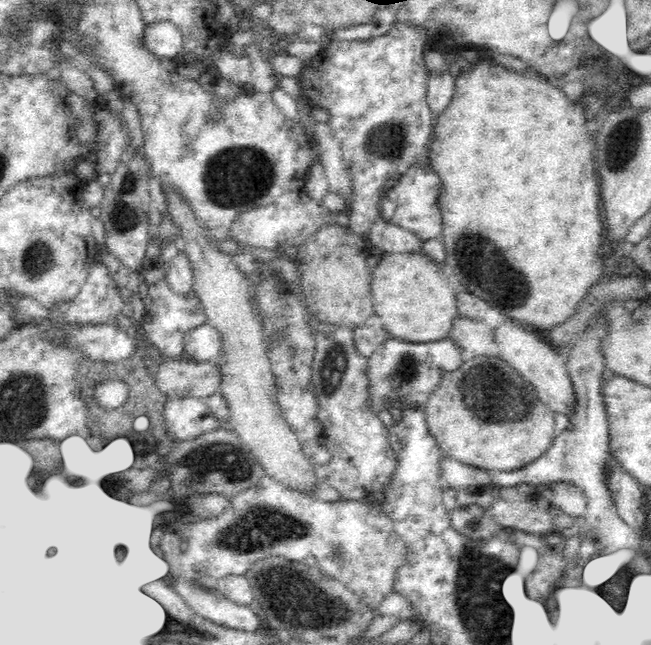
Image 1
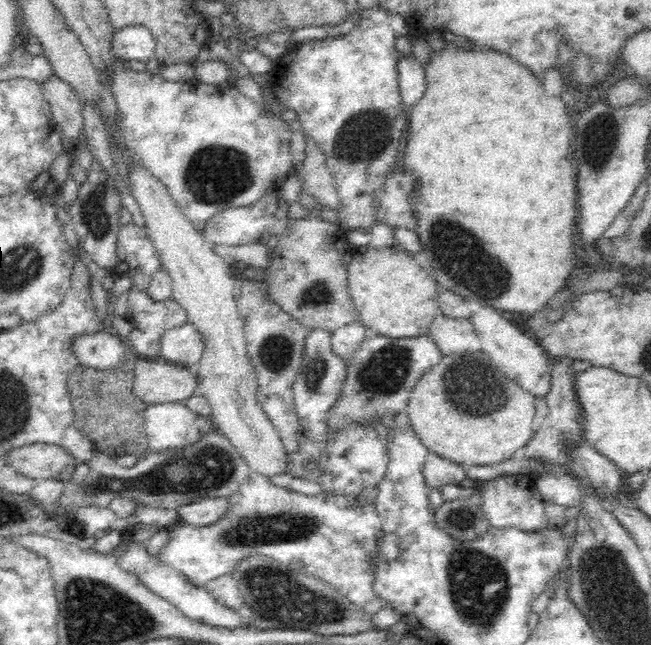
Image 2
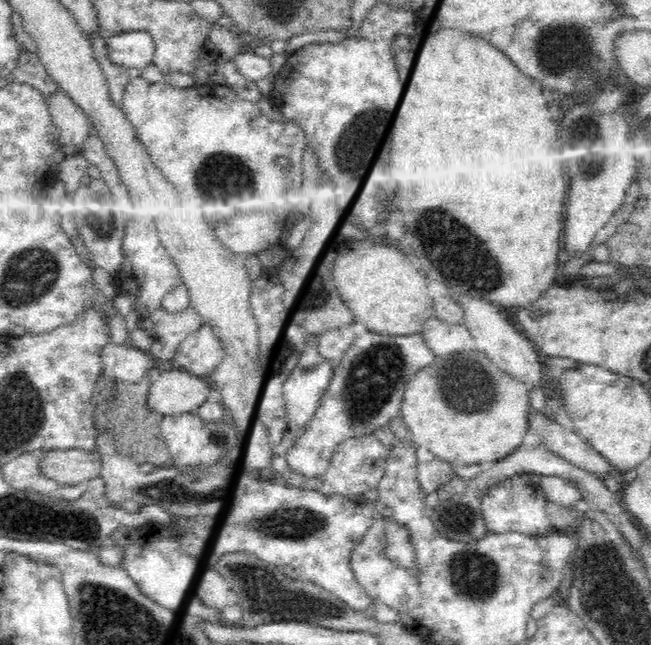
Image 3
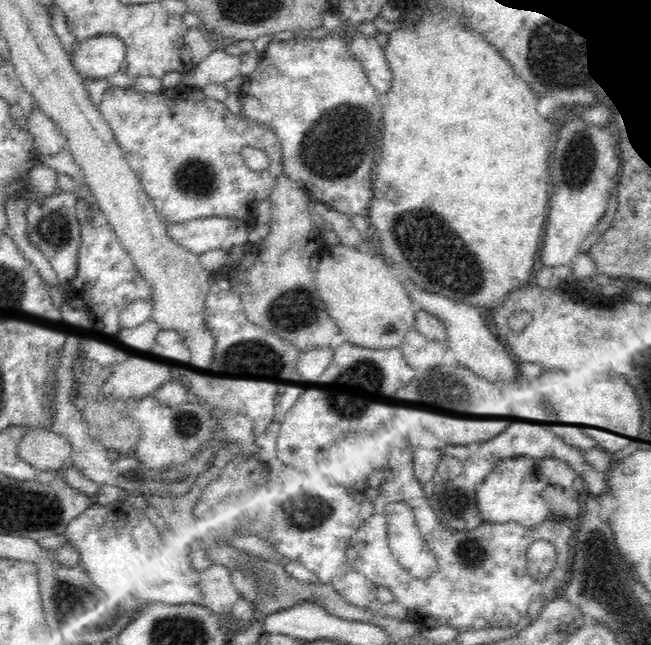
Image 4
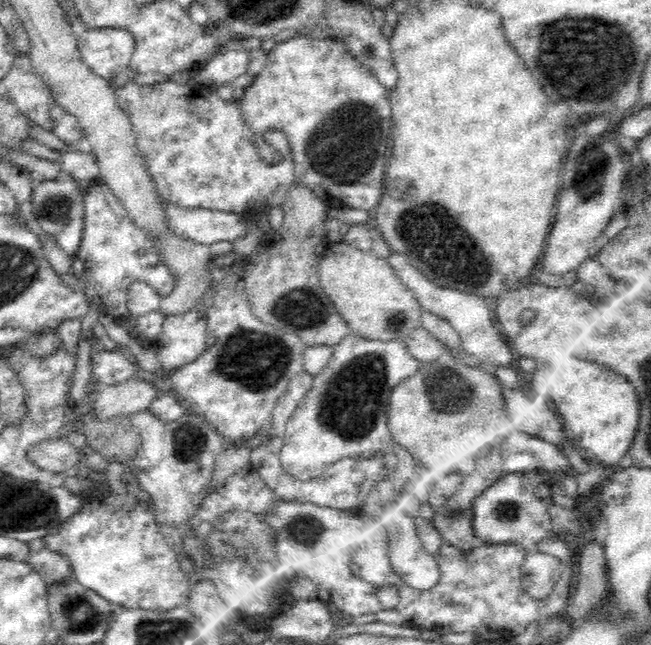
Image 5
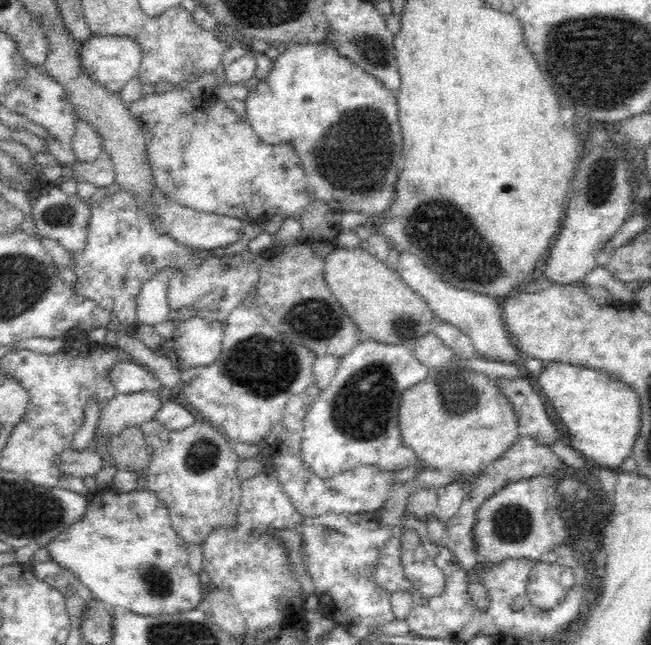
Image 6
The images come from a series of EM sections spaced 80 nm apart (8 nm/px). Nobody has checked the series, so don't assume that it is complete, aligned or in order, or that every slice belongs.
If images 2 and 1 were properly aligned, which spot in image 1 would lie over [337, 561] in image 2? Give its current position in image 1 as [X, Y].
[349, 565]

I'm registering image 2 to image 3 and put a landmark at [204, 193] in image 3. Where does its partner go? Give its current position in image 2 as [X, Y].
[197, 186]

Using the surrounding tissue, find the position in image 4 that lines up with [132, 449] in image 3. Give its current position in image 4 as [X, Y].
[97, 431]

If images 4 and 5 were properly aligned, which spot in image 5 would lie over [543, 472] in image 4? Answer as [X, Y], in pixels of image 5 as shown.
[542, 485]

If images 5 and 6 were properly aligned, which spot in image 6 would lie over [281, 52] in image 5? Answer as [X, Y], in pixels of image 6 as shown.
[291, 55]

